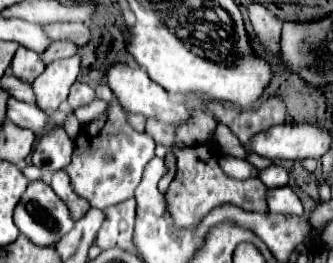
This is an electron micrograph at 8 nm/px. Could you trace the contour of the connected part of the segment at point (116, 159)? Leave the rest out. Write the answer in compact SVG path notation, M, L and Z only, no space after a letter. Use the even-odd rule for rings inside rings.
M112 99L106 111L80 127L78 137L74 139L72 161L64 167L70 177L70 185L76 195L84 197L92 207L106 209L110 205L122 203L134 195L146 163L154 157L154 141L148 133L138 133L126 121L126 109L120 101Z

